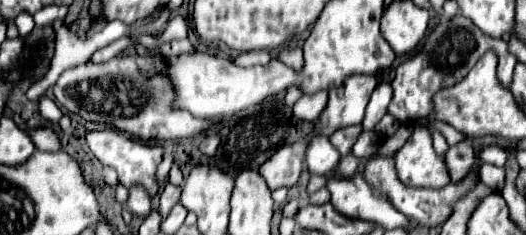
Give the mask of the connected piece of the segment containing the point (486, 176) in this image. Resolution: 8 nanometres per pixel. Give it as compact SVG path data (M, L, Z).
M481 163L479 167L479 177L485 185L493 187L495 191L501 191L503 189L503 183L505 183L505 169L503 167L495 167L495 165L489 165L489 163Z

